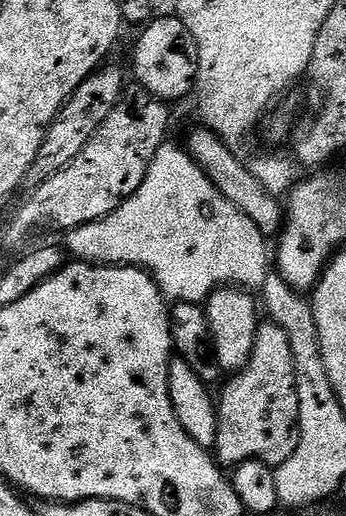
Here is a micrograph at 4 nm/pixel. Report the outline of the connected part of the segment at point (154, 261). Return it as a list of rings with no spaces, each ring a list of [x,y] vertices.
[[[167,143],[160,147],[160,151],[156,151],[156,155],[148,167],[148,175],[144,175],[144,183],[140,183],[140,187],[134,194],[120,207],[116,207],[116,211],[104,215],[104,219],[96,219],[92,223],[69,230],[65,237],[64,249],[71,258],[89,261],[92,265],[134,265],[137,269],[146,270],[153,277],[163,297],[170,303],[183,301],[193,305],[202,305],[219,287],[237,287],[247,291],[261,290],[262,284],[266,282],[266,274],[272,265],[271,254],[270,257],[266,254],[268,239],[262,234],[260,227],[256,227],[256,223],[252,223],[252,219],[248,219],[248,215],[243,209],[237,209],[232,203],[228,203],[228,199],[224,199],[224,195],[220,195],[220,191],[216,191],[212,179],[208,179],[208,175],[204,175],[202,168],[190,158],[189,153],[181,144]]]

